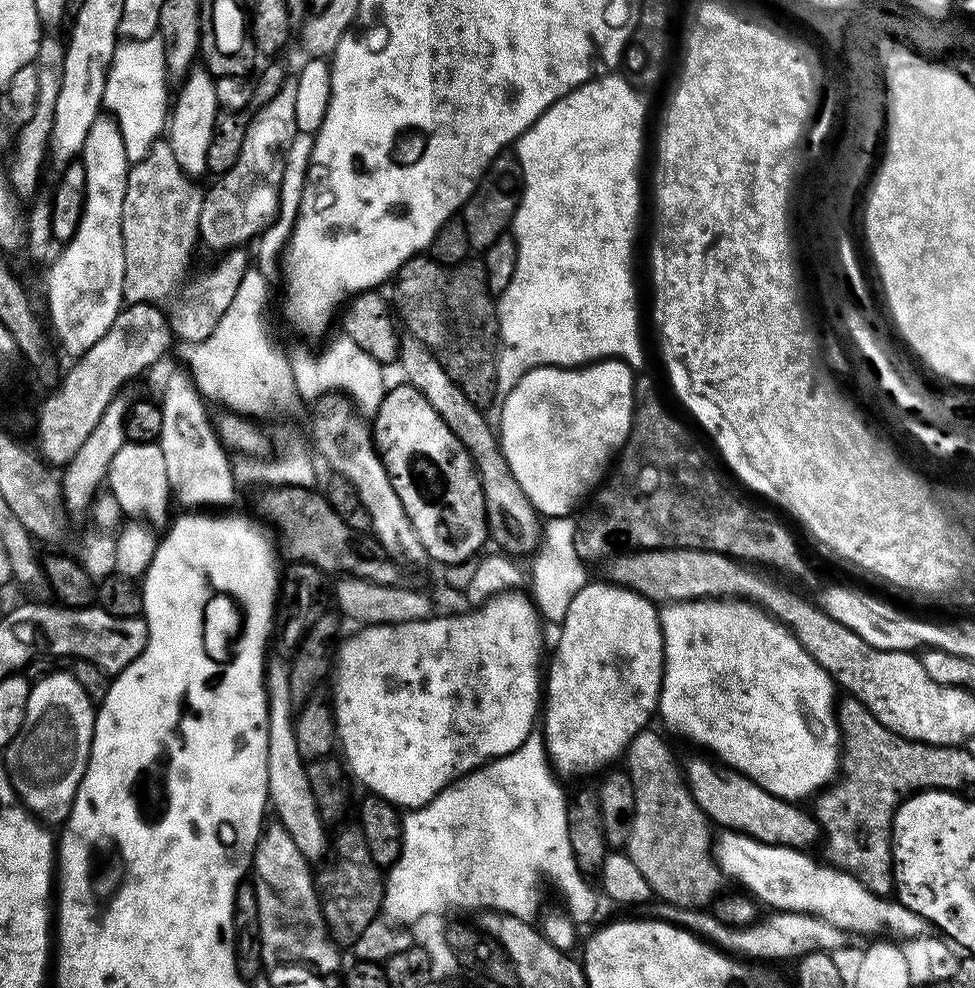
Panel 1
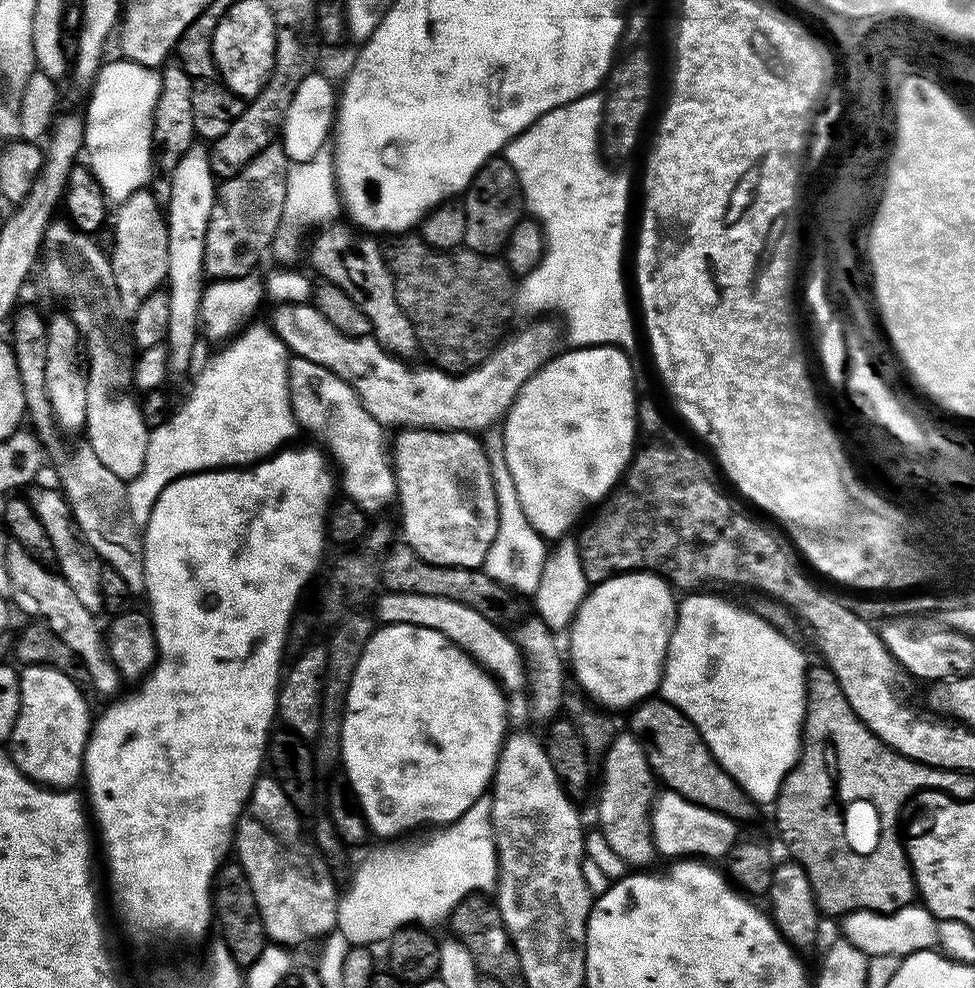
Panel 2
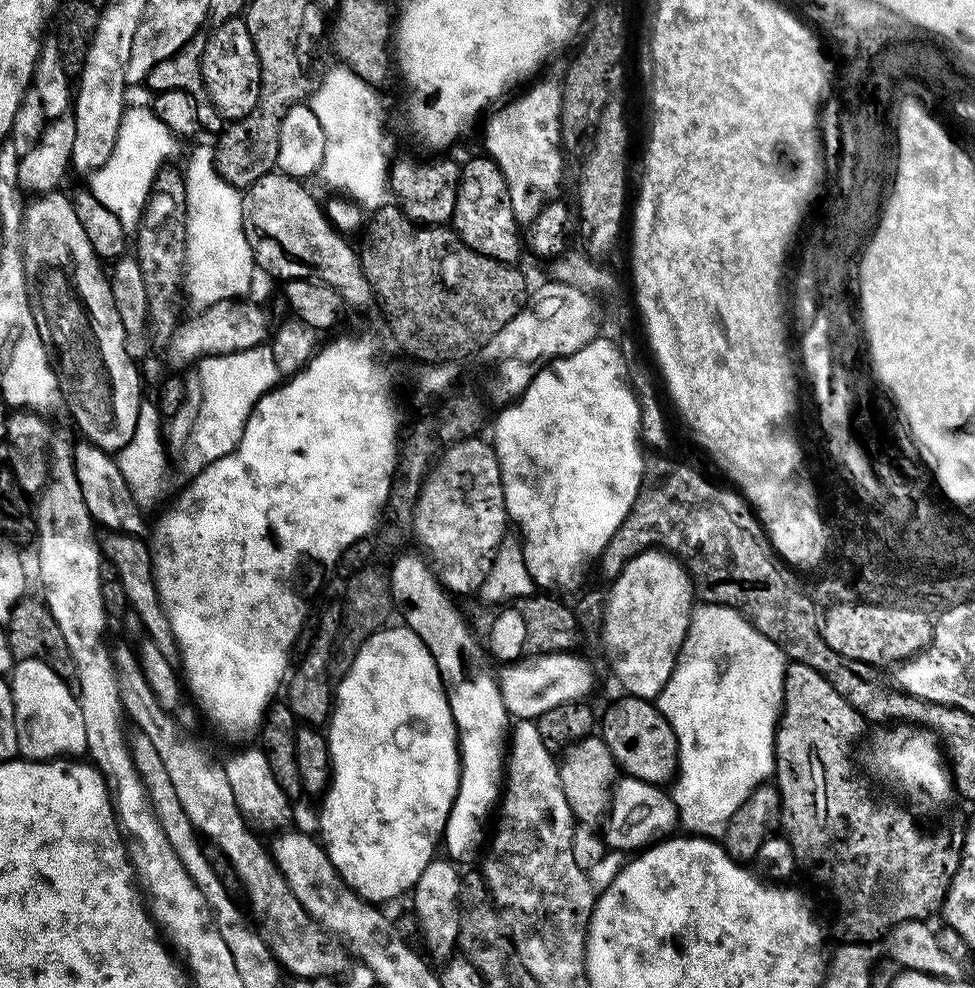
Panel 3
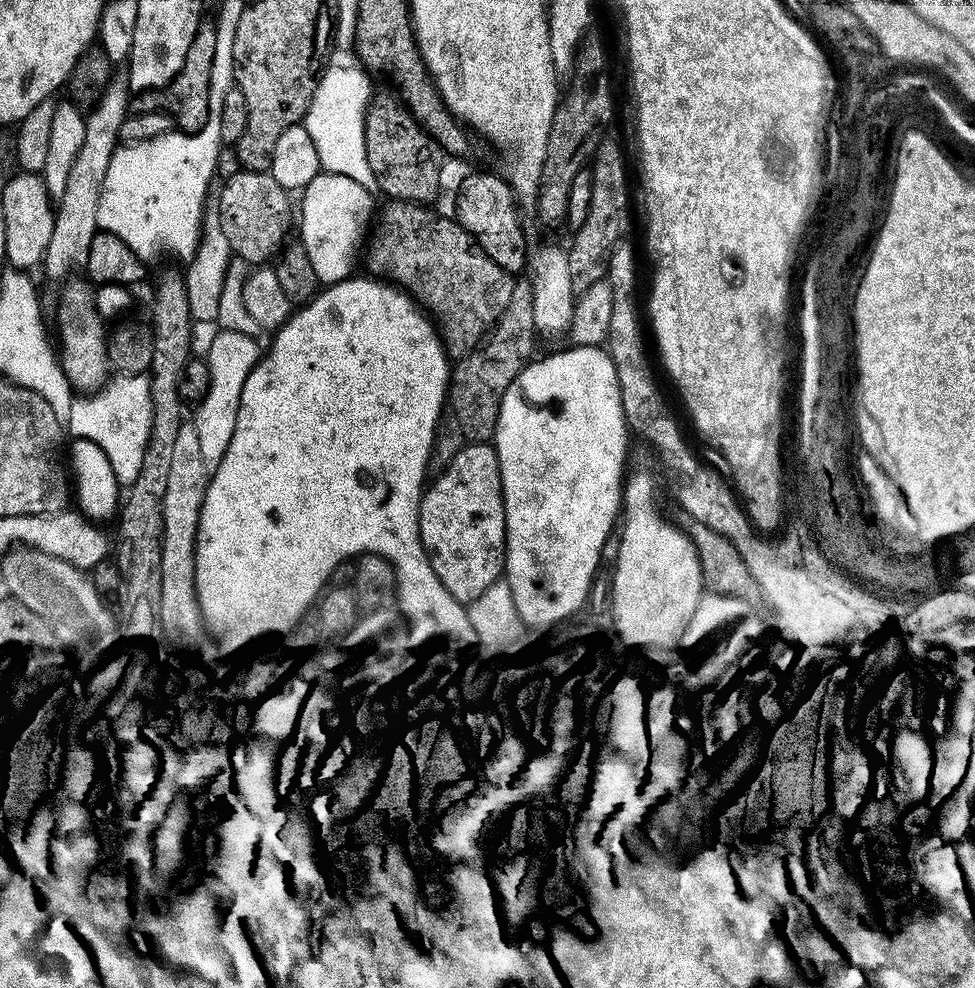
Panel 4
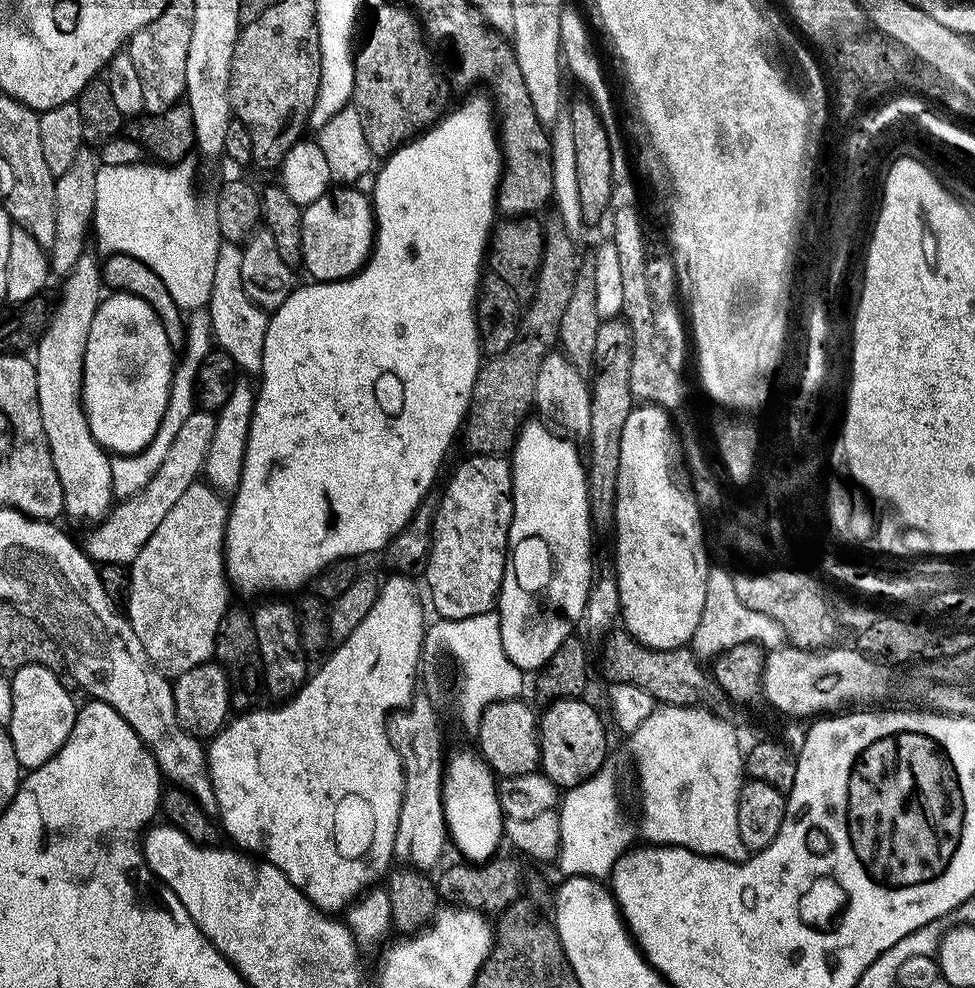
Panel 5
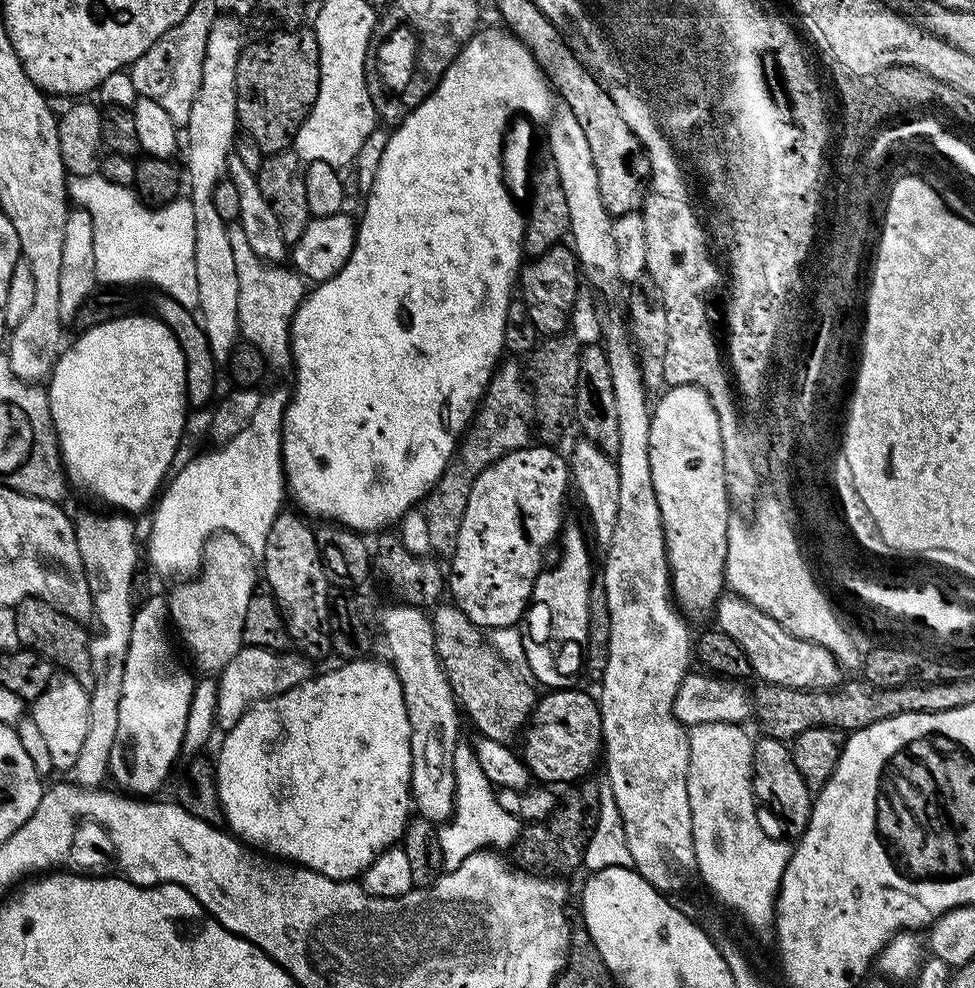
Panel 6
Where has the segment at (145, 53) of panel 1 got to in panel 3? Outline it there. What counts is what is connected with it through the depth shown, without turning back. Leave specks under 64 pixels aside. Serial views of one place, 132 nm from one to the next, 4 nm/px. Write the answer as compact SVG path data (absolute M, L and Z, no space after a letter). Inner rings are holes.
M125 107L124 117L118 126L118 138L114 142L114 150L110 158L95 172L91 173L90 190L106 210L112 211L122 222L125 232L132 234L140 226L140 216L152 193L152 183L160 169L176 152L177 137L156 116L151 107Z

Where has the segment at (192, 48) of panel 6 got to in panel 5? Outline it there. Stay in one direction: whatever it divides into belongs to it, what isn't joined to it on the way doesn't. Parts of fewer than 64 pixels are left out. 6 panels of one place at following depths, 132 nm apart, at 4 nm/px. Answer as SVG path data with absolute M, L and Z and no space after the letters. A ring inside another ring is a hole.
M186 3L169 6L164 9L160 18L151 22L143 30L133 33L129 43L130 50L127 59L132 63L135 70L141 68L157 87L161 98L168 102L175 96L185 95L185 76L187 74L187 54L190 50L192 32L192 9Z

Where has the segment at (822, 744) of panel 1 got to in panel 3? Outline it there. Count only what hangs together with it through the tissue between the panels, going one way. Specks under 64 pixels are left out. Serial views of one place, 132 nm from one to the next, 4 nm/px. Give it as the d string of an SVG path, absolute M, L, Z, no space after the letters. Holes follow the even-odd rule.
M707 602L701 603L699 606L693 607L692 609L692 621L688 623L688 633L686 634L686 638L682 642L682 646L680 647L680 653L678 654L678 658L676 659L676 665L674 666L674 670L670 674L670 678L666 682L666 686L663 690L660 691L660 695L656 697L654 703L657 708L659 708L660 713L666 718L666 722L672 728L674 734L676 735L676 771L674 773L675 779L671 781L670 787L670 797L672 799L672 805L676 807L676 814L681 825L685 824L687 831L692 834L704 834L707 833L707 828L710 831L716 832L712 834L720 834L723 833L724 826L727 820L732 817L734 814L734 810L736 809L736 805L741 804L741 802L748 797L749 792L752 791L753 788L756 788L757 785L765 783L775 773L776 770L776 721L780 718L780 710L784 702L784 670L786 667L786 657L781 648L778 647L774 642L770 642L770 638L766 638L762 633L757 630L753 624L751 624L746 617L740 615L740 613L735 612L733 608L727 608L726 606L722 606L721 604L710 604Z

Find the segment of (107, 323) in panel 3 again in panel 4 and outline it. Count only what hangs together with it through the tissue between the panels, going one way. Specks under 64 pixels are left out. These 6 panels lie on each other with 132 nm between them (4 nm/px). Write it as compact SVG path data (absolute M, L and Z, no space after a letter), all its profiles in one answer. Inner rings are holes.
M69 279L61 298L61 308L58 312L60 326L60 350L58 346L59 364L64 370L64 376L73 389L80 394L93 394L109 383L110 365L108 363L108 341L105 321L96 311L96 301L93 289L83 279Z

